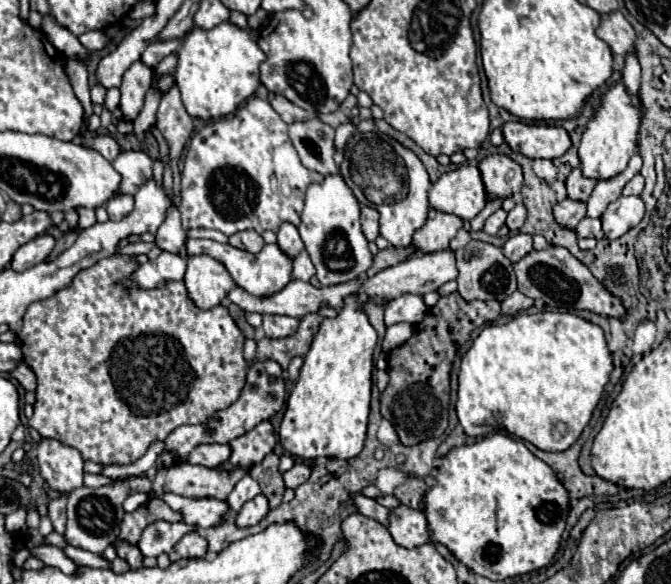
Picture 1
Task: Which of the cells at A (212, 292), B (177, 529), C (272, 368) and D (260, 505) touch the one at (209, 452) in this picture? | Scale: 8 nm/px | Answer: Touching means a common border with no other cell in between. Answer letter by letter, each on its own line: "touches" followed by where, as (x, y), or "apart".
A: apart
B: apart
C: touches (205, 443)
D: apart

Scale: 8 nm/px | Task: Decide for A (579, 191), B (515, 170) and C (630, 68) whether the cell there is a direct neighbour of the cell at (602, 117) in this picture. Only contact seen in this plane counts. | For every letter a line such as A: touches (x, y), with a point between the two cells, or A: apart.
A: touches (587, 176)
B: apart
C: touches (628, 90)

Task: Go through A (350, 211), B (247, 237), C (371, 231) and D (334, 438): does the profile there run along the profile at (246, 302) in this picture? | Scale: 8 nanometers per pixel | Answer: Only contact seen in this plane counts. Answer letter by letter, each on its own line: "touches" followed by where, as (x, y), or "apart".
A: touches (339, 283)
B: apart
C: apart
D: touches (344, 298)

